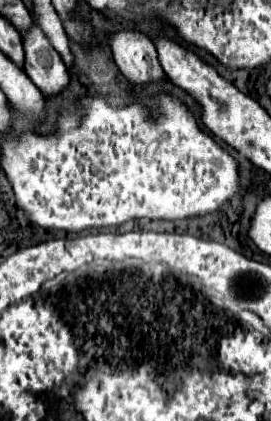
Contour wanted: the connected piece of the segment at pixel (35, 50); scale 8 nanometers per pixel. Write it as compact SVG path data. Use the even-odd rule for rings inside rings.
M36 21L22 33L22 45L26 75L44 95L60 93L68 85L68 71Z

